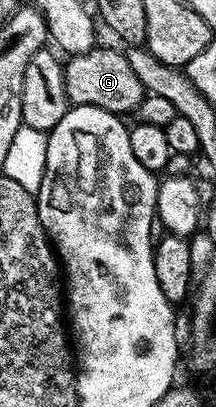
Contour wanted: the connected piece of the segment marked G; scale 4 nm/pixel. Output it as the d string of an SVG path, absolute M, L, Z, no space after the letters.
M98 45L87 53L72 56L68 62L64 64L65 84L72 106L91 105L125 117L128 111L129 114L136 112L146 97L145 86L135 77L135 69L131 69L131 61L127 61L124 50Z

